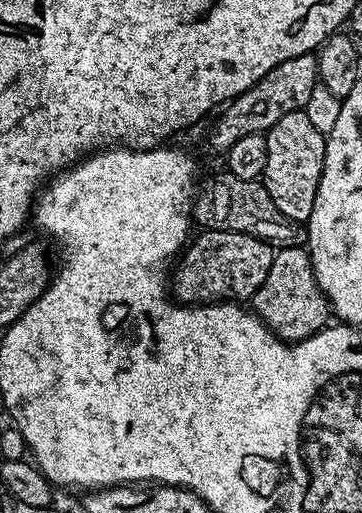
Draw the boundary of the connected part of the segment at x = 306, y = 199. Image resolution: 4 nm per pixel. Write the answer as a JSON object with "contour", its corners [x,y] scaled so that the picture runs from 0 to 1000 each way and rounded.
{"contour":[[[834,212],[798,216],[798,224],[776,224],[776,232],[754,240],[754,248],[738,253],[732,265],[743,287],[743,310],[732,318],[732,333],[721,347],[727,363],[743,372],[754,396],[765,396],[765,411],[776,411],[776,419],[787,419],[809,433],[843,435],[865,411],[865,396],[876,388],[876,365],[887,357],[903,300],[901,265],[887,255],[876,255],[876,248],[865,248],[854,224]]]}

